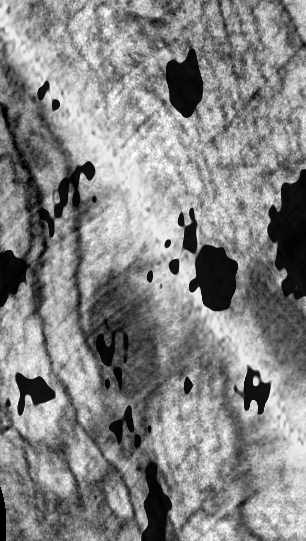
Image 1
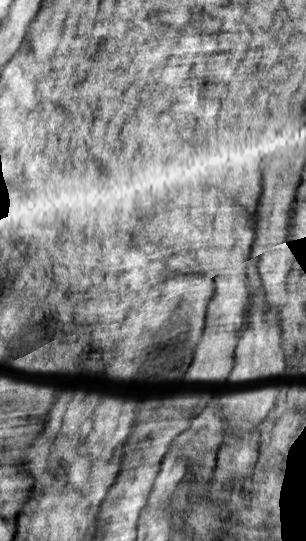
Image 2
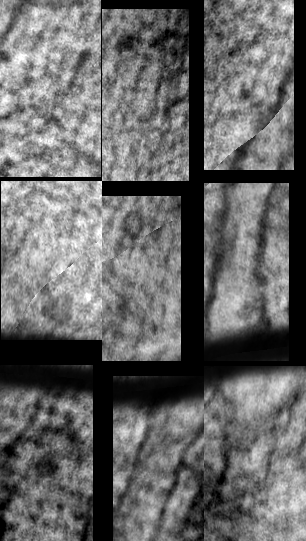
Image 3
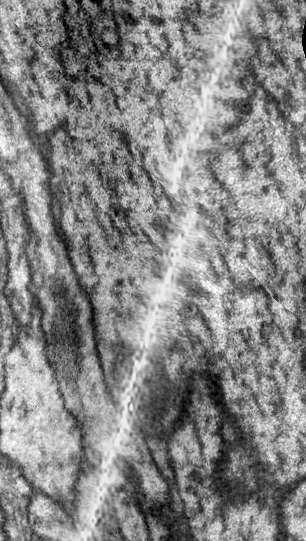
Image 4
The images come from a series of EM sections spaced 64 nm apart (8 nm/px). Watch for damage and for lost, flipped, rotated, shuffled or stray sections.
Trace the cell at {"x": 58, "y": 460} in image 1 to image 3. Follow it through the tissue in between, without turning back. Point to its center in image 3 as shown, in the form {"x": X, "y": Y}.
{"x": 247, "y": 464}

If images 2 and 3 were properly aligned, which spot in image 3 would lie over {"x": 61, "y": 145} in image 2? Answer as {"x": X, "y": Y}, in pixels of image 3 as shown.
{"x": 46, "y": 141}

